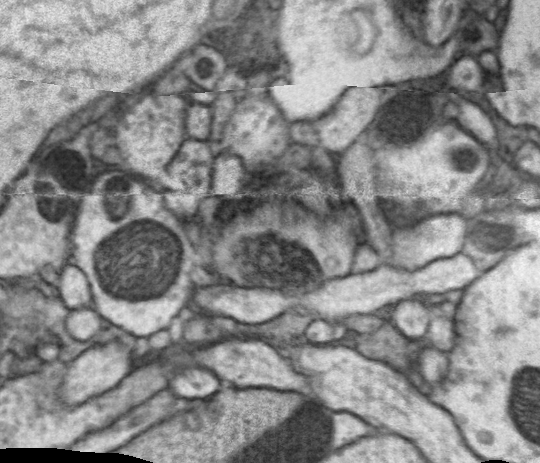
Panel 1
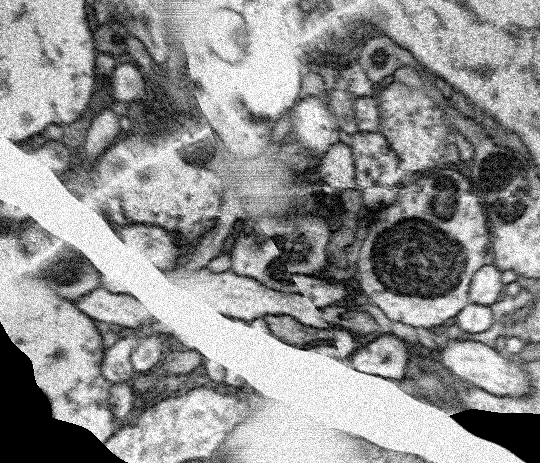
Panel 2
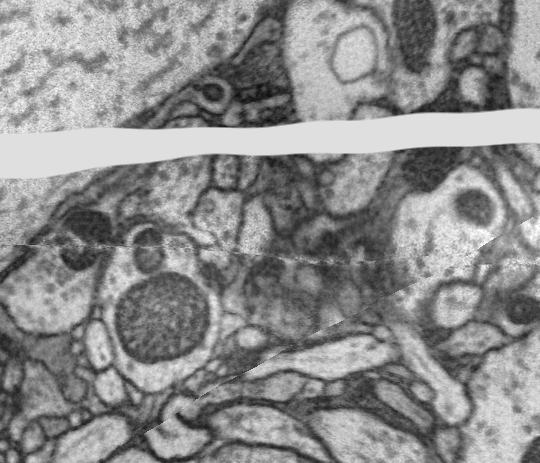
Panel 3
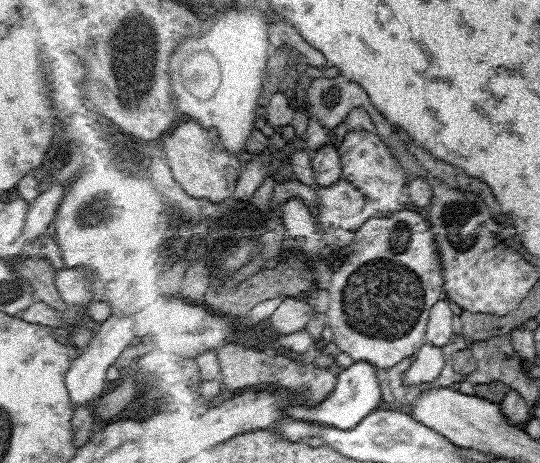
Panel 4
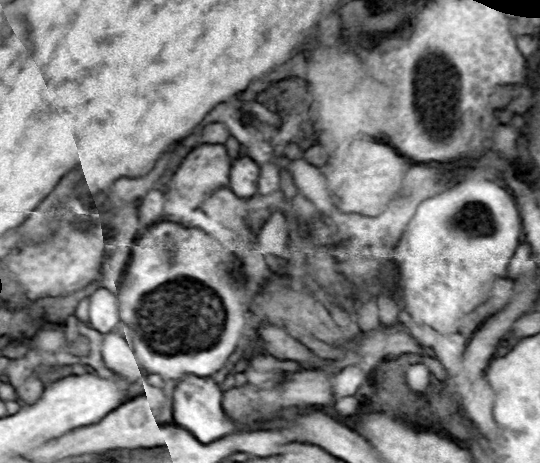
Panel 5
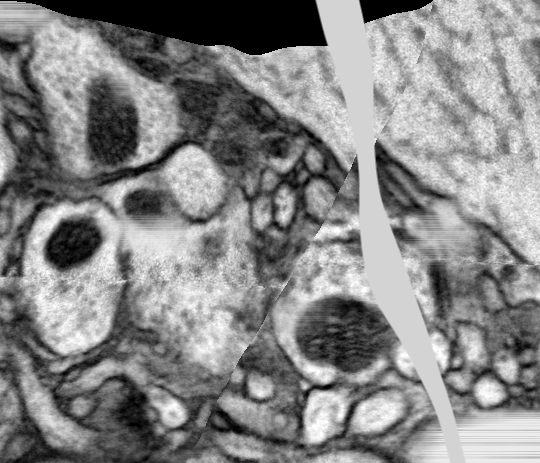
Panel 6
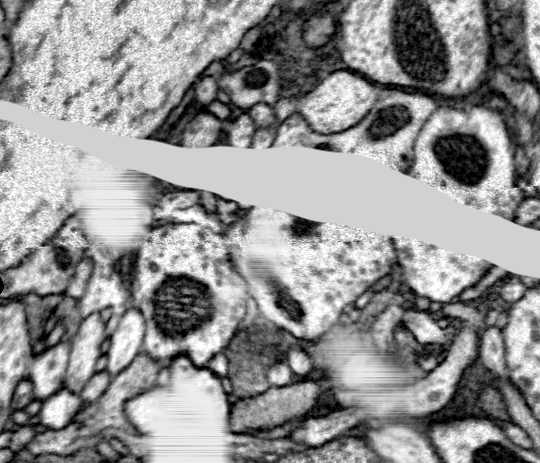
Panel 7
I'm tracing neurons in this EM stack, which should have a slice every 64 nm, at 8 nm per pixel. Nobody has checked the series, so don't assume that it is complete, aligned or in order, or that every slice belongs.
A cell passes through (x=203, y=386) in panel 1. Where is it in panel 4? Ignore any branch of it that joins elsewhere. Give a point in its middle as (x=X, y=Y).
(x=358, y=393)

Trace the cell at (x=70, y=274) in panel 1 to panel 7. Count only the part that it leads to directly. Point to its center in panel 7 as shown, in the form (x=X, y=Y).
(x=127, y=339)

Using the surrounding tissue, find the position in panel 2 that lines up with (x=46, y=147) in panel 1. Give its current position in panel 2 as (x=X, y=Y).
(x=521, y=150)

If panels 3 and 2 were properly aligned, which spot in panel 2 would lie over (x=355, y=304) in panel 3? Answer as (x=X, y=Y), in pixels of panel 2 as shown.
(x=253, y=249)

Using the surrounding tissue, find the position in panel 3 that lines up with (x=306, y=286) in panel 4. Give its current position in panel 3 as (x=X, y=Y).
(x=247, y=312)

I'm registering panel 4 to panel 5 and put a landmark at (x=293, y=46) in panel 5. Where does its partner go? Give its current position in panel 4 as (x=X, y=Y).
(x=281, y=19)

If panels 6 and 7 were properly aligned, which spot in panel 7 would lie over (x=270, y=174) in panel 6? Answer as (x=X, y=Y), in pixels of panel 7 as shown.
(x=257, y=105)

